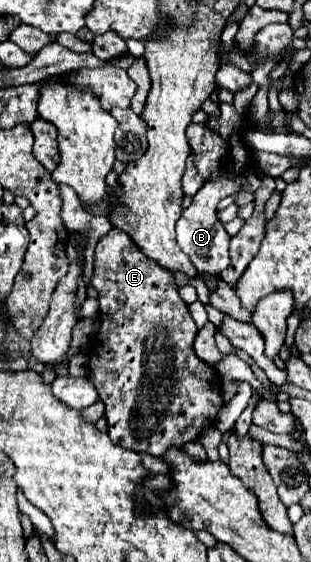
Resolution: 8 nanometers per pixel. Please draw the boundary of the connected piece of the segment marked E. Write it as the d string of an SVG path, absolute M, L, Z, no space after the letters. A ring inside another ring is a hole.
M111 229L95 247L91 285L99 293L101 313L95 343L89 343L89 379L97 387L99 399L105 403L107 433L111 441L123 449L149 453L153 457L163 457L171 447L183 447L187 441L197 441L201 431L215 423L223 399L215 369L193 357L197 327L177 293L175 279L155 261L149 261L121 229Z

